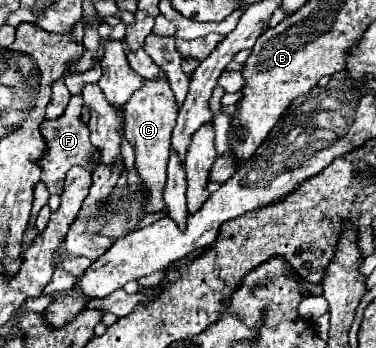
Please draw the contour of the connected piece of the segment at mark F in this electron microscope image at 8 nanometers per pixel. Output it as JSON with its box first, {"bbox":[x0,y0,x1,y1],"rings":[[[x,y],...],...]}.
{"bbox":[39,95,95,195],"rings":[[[73,95],[69,101],[69,107],[65,109],[65,115],[61,115],[61,119],[55,121],[43,121],[41,123],[41,135],[45,139],[45,153],[39,159],[39,167],[41,167],[41,181],[45,183],[45,187],[49,189],[49,193],[57,193],[61,195],[63,191],[63,183],[65,183],[65,175],[73,165],[79,167],[87,167],[91,163],[91,157],[95,153],[95,147],[89,141],[89,127],[87,123],[81,119],[83,113],[83,97],[81,95]]]}

